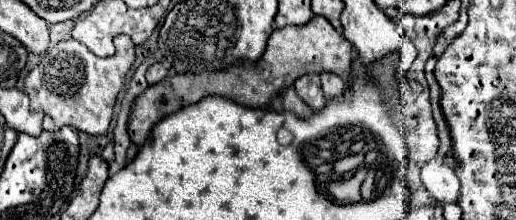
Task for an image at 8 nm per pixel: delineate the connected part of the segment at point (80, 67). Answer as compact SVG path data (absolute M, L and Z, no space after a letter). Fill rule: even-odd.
M119 34L115 40L117 52L109 58L99 58L91 54L77 40L65 40L49 48L39 64L25 78L25 92L31 98L33 110L43 110L53 118L57 128L71 126L87 134L107 134L117 94L123 90L127 72L135 64L135 44L125 34Z

